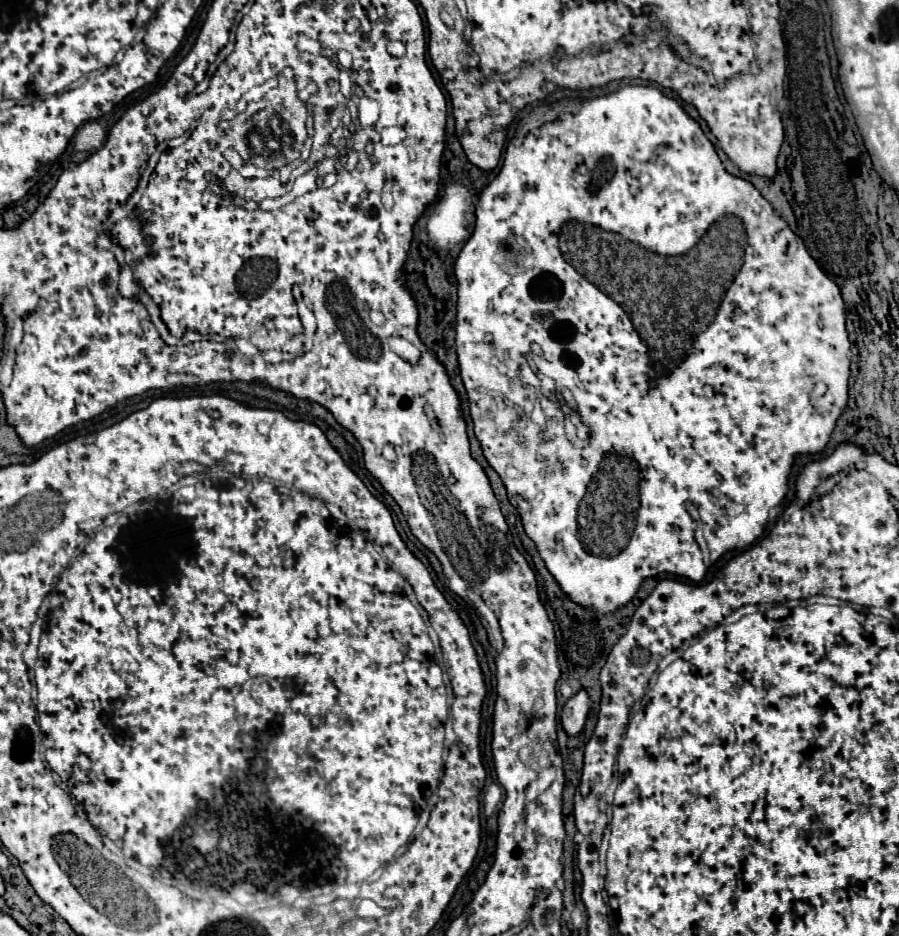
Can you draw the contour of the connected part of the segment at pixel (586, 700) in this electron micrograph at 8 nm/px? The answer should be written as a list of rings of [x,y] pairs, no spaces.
[[[584,688],[580,692],[576,692],[564,704],[560,720],[562,720],[562,726],[564,726],[568,736],[574,736],[574,734],[578,734],[582,730],[582,726],[586,722],[586,716],[588,716],[588,708],[590,708],[590,696],[588,696],[588,692]]]

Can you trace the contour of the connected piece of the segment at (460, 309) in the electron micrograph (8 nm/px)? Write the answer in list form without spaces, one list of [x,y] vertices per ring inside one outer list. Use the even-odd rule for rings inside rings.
[[[620,86],[616,92],[610,92],[610,94],[604,94],[604,96],[596,96],[596,98],[590,98],[590,100],[584,100],[584,104],[582,104],[582,110],[578,112],[578,114],[562,114],[562,116],[558,116],[556,120],[552,120],[552,122],[546,122],[546,124],[542,124],[540,128],[534,128],[534,130],[530,130],[526,136],[524,136],[524,142],[518,146],[518,148],[508,148],[508,152],[506,152],[506,158],[504,158],[504,162],[502,162],[502,168],[500,168],[500,172],[498,172],[498,176],[482,190],[482,194],[480,194],[480,198],[478,198],[478,202],[476,202],[476,226],[474,226],[474,232],[472,232],[472,236],[466,240],[466,244],[462,246],[462,250],[460,250],[460,254],[458,254],[458,258],[456,258],[456,264],[454,264],[454,274],[456,274],[456,282],[458,282],[458,302],[456,302],[456,354],[458,354],[458,364],[460,364],[460,376],[462,376],[462,382],[464,382],[464,388],[466,388],[466,394],[468,394],[468,404],[470,404],[470,416],[472,416],[472,420],[474,420],[474,434],[476,434],[476,438],[478,438],[478,442],[480,442],[480,446],[482,446],[482,452],[484,452],[484,458],[488,460],[488,464],[496,470],[496,474],[502,478],[502,482],[504,482],[504,486],[506,486],[506,490],[508,490],[508,498],[510,498],[510,502],[514,504],[514,508],[518,510],[518,514],[520,514],[520,518],[522,518],[522,526],[524,526],[524,532],[534,540],[534,544],[536,544],[536,548],[538,548],[538,552],[540,552],[540,556],[542,556],[542,560],[544,560],[544,564],[546,564],[546,568],[548,568],[548,572],[554,576],[554,580],[558,582],[558,586],[562,588],[562,592],[574,602],[574,604],[578,604],[580,608],[592,608],[592,610],[596,610],[596,612],[602,612],[602,614],[612,614],[614,610],[618,610],[618,608],[622,608],[622,606],[626,606],[632,598],[634,598],[634,594],[638,592],[638,588],[640,588],[640,584],[642,584],[642,580],[644,578],[648,578],[648,576],[656,576],[656,574],[662,574],[662,572],[668,572],[668,574],[676,574],[676,576],[682,576],[682,578],[688,578],[688,580],[692,580],[692,582],[700,582],[704,576],[706,576],[706,564],[704,564],[704,556],[702,556],[702,550],[700,550],[700,546],[698,546],[698,542],[696,542],[696,538],[694,538],[694,532],[696,532],[696,522],[692,520],[692,516],[690,516],[690,512],[688,512],[688,502],[692,502],[692,506],[698,510],[698,514],[700,514],[700,518],[702,518],[702,522],[704,522],[704,528],[708,530],[708,534],[710,534],[710,542],[712,542],[712,546],[716,544],[718,546],[718,554],[724,554],[724,550],[726,552],[730,552],[730,550],[736,550],[736,548],[746,548],[746,546],[750,546],[750,544],[754,544],[762,534],[764,534],[764,530],[766,530],[766,526],[768,526],[768,520],[770,520],[770,514],[772,514],[772,510],[776,508],[776,512],[780,510],[780,506],[782,506],[782,500],[784,500],[784,496],[786,496],[786,492],[788,492],[788,476],[790,476],[790,470],[792,470],[792,464],[794,464],[794,460],[796,460],[796,456],[802,456],[802,454],[806,454],[806,456],[814,456],[814,454],[820,454],[820,452],[824,452],[826,450],[826,444],[828,444],[828,440],[830,440],[830,434],[834,432],[834,426],[836,426],[836,422],[838,422],[838,418],[842,416],[842,412],[846,410],[846,404],[848,404],[848,378],[850,378],[850,340],[848,340],[848,334],[846,334],[846,308],[844,308],[844,300],[842,300],[842,296],[840,296],[840,288],[838,288],[838,284],[836,282],[832,282],[822,270],[820,270],[820,266],[816,264],[816,260],[810,256],[810,252],[806,250],[806,246],[804,246],[804,242],[802,242],[802,238],[800,236],[796,236],[792,230],[790,230],[790,226],[786,224],[786,220],[780,216],[780,214],[776,214],[776,210],[772,208],[772,204],[748,182],[748,180],[744,180],[744,178],[738,178],[738,176],[732,176],[730,172],[726,172],[726,168],[722,166],[722,162],[720,162],[720,158],[718,158],[718,154],[716,154],[716,150],[714,150],[714,146],[712,146],[712,142],[706,138],[706,134],[702,132],[702,128],[700,128],[700,124],[694,120],[694,118],[690,118],[686,112],[684,112],[684,108],[674,100],[674,98],[670,98],[670,96],[666,96],[666,94],[662,94],[662,90],[658,90],[658,88],[654,88],[654,86]],[[578,164],[584,164],[586,166],[586,170],[588,170],[588,176],[580,176],[578,172],[576,172],[576,166]],[[729,214],[740,214],[740,219],[742,220],[744,224],[744,228],[746,230],[747,236],[747,243],[744,249],[744,258],[743,258],[743,265],[740,269],[738,275],[736,276],[734,282],[732,282],[732,285],[730,288],[728,288],[723,296],[722,304],[720,304],[720,310],[718,310],[718,314],[716,314],[716,322],[712,322],[712,326],[708,326],[708,330],[704,330],[704,332],[700,332],[694,340],[692,340],[692,344],[688,346],[686,358],[674,370],[670,372],[668,375],[663,376],[655,376],[655,373],[653,372],[653,365],[652,360],[650,360],[648,356],[649,348],[648,346],[642,341],[640,336],[636,334],[636,330],[634,330],[634,326],[626,312],[623,310],[623,308],[616,303],[612,298],[609,296],[606,296],[603,292],[601,292],[598,287],[594,286],[594,284],[590,284],[588,280],[586,280],[581,274],[577,273],[575,268],[568,264],[568,262],[564,261],[564,258],[562,256],[562,253],[559,249],[559,240],[558,240],[558,232],[560,232],[560,228],[562,228],[562,224],[565,224],[568,221],[579,221],[584,222],[584,224],[592,224],[594,226],[598,226],[602,228],[603,230],[614,232],[622,235],[624,238],[629,239],[632,242],[637,242],[640,246],[646,248],[647,250],[650,250],[652,252],[656,252],[656,254],[660,255],[666,255],[666,256],[675,256],[675,255],[682,255],[686,253],[688,250],[690,250],[692,247],[694,247],[698,240],[704,236],[704,234],[708,230],[708,226],[710,224],[713,224],[720,216],[725,216]],[[532,342],[538,342],[542,348],[544,348],[544,358],[538,358],[538,360],[534,360],[534,364],[536,364],[536,372],[532,372],[530,370],[530,366],[526,364],[526,360],[524,360],[524,354],[530,354],[530,344]],[[534,374],[544,374],[544,376],[552,376],[558,384],[562,384],[564,388],[568,388],[568,390],[572,390],[572,394],[574,394],[574,398],[576,398],[576,402],[578,402],[578,408],[580,408],[580,412],[582,412],[582,416],[584,418],[588,418],[588,424],[592,426],[592,430],[594,430],[594,436],[596,436],[596,440],[600,440],[600,442],[604,442],[604,456],[608,456],[608,458],[604,458],[604,462],[602,462],[602,468],[596,472],[596,466],[592,466],[592,462],[594,462],[594,458],[592,458],[592,442],[590,445],[584,447],[582,449],[582,452],[584,452],[584,456],[588,456],[588,462],[584,460],[584,456],[582,456],[582,452],[578,450],[578,448],[574,448],[568,440],[566,440],[566,436],[564,436],[564,426],[562,426],[562,422],[564,422],[564,412],[562,412],[562,408],[554,402],[554,400],[548,400],[548,398],[544,398],[542,396],[542,392],[540,392],[540,380],[536,378],[536,380],[530,380]],[[512,378],[518,378],[520,382],[518,384],[512,384]],[[530,390],[536,390],[538,392],[538,398],[536,400],[532,400],[530,398]],[[536,404],[540,404],[540,410],[542,410],[542,414],[544,414],[544,424],[542,426],[538,426],[538,424],[534,424],[532,420],[530,420],[530,416],[532,416],[532,410],[534,410],[534,406]],[[616,442],[624,442],[626,444],[626,450],[624,450],[624,454],[622,456],[618,456],[616,454]],[[638,474],[640,474],[640,498],[636,498],[636,490],[638,490]]]

